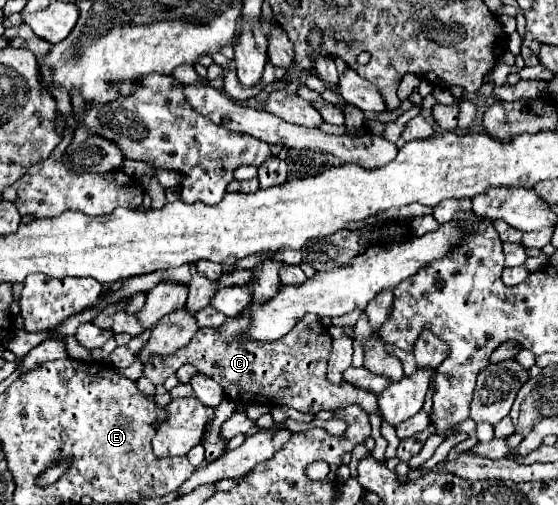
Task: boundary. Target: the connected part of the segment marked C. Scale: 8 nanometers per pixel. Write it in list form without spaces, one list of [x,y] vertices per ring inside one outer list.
[[[265,260],[259,266],[255,266],[251,270],[253,280],[249,282],[253,298],[251,304],[239,316],[227,318],[225,324],[219,328],[205,328],[205,330],[199,328],[191,338],[191,342],[181,350],[177,350],[177,354],[151,358],[151,362],[145,364],[143,368],[143,376],[149,378],[155,386],[161,386],[171,374],[177,372],[179,366],[193,364],[197,370],[215,378],[223,386],[227,398],[231,398],[237,404],[239,402],[241,404],[263,402],[271,406],[287,404],[303,414],[317,414],[321,410],[337,410],[341,406],[359,404],[365,412],[379,412],[375,394],[355,388],[347,382],[333,386],[327,380],[325,372],[327,372],[331,336],[317,316],[301,318],[297,326],[277,342],[255,342],[253,338],[247,336],[251,326],[251,306],[265,304],[269,302],[269,298],[275,296],[275,292],[279,292],[281,288],[279,270],[283,266],[285,262],[279,260]]]

